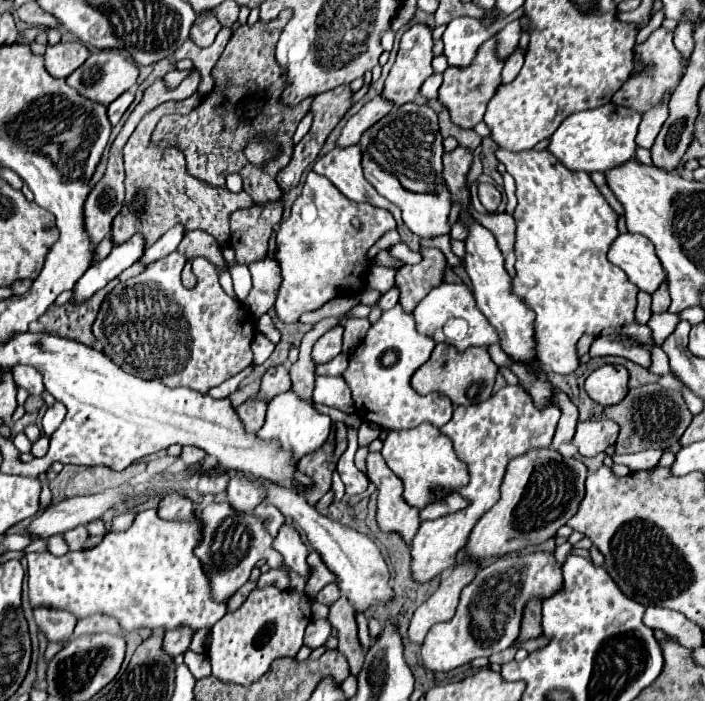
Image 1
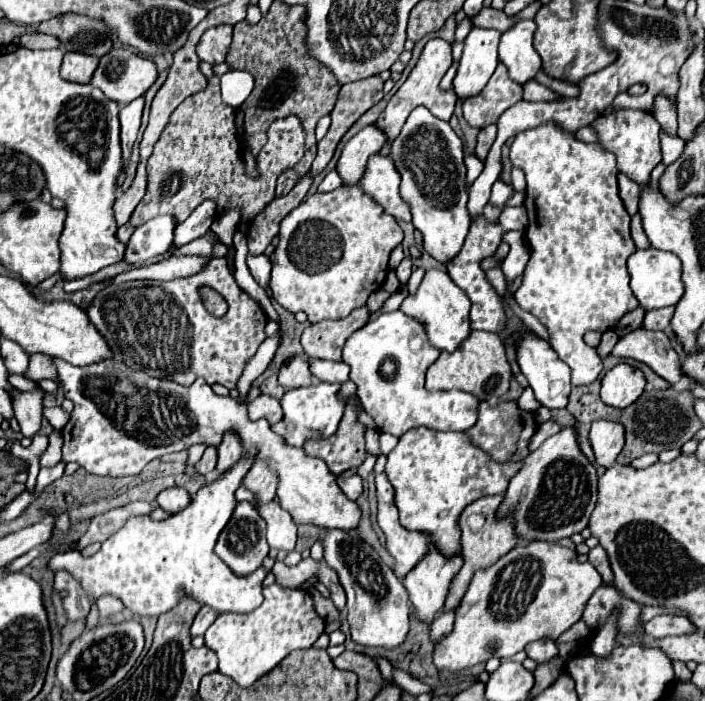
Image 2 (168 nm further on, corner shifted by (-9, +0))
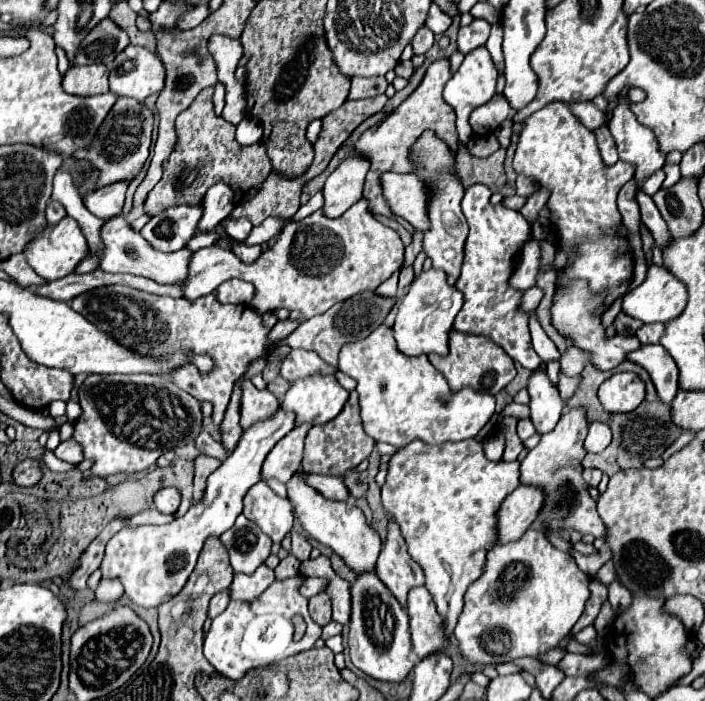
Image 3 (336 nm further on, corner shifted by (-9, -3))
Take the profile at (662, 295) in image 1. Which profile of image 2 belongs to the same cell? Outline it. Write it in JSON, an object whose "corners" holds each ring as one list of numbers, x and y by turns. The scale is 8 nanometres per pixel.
{"corners":[[667,306,667,308,661,308,661,310,647,312,645,320,643,320,643,328,645,330,665,330,665,328,669,328,673,310,675,310,673,306]]}

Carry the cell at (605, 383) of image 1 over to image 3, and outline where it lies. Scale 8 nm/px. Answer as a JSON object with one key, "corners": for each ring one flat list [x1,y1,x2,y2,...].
{"corners":[[615,373,599,387,599,401,607,413,635,411,645,399,645,383,635,373]]}

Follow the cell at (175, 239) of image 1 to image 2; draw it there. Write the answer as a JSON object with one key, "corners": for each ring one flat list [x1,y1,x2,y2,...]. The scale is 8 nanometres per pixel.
{"corners":[[203,200,193,212,191,216,181,222,175,230,175,242,177,246,183,246,183,244,189,244,191,240,197,240,201,236,205,236,205,232,209,230,211,222,215,220,217,216,217,206,213,200]]}

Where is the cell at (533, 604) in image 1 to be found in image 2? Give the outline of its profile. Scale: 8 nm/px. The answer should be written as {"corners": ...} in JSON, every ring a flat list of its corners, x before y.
{"corners":[[531,642,525,648,525,652,531,660,535,660,537,664,543,664,557,656,557,644,555,642]]}

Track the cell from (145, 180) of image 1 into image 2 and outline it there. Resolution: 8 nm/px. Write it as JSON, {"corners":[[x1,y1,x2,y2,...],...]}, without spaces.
{"corners":[[219,78,209,80,209,84,181,102,155,144,153,156,149,158,149,186,145,198,133,210,131,226,141,226,159,214,173,214,177,222,183,222,203,200,213,198,217,202,217,212,225,214,231,208,241,208,241,220,247,222,263,210,275,198,277,176,295,166,305,152,303,126,299,118,287,116,271,124,267,132,269,140,257,154,259,176,249,176,245,172,245,160,241,158,241,146,237,142,235,128,235,108,223,104,219,92]]}

